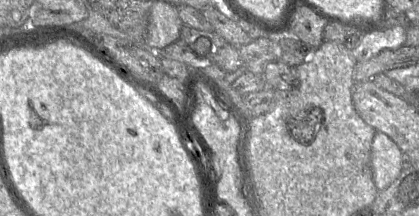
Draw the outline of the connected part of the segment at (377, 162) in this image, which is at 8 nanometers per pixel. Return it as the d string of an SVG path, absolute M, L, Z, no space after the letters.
M376 131L371 144L372 179L378 191L387 188L401 172L402 152L386 134Z

